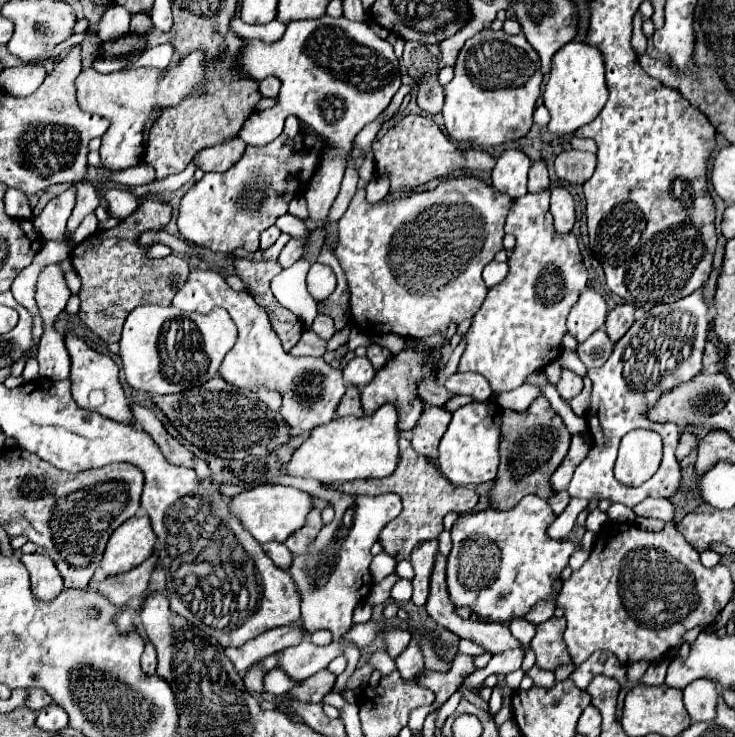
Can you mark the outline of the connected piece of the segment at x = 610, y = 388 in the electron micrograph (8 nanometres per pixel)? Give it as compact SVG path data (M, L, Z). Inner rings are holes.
M702 290L672 302L660 304L648 310L642 318L638 318L632 328L616 342L610 360L602 368L590 368L588 378L592 380L592 398L590 398L590 416L588 416L588 430L592 432L594 444L588 456L578 464L574 478L568 486L568 494L574 498L594 498L598 496L608 498L612 502L622 502L628 508L640 504L644 498L670 498L680 490L682 472L680 464L674 456L680 430L676 424L656 424L644 418L644 412L660 398L660 394L668 392L670 388L692 380L702 370L702 352L706 344L706 334L710 328L710 308L702 298ZM634 428L654 430L662 436L664 456L660 462L658 472L654 478L646 480L642 486L632 488L614 478L614 462L618 454L618 444L622 436Z

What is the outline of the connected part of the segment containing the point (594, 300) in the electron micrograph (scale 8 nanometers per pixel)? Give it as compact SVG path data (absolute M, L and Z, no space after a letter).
M584 290L568 314L568 332L578 342L584 342L592 332L604 326L606 312L606 300L594 290Z

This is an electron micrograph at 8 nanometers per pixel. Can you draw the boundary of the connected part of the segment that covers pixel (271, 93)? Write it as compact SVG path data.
M268 76L264 80L260 80L260 94L268 96L268 98L276 98L280 90L280 80L276 76Z

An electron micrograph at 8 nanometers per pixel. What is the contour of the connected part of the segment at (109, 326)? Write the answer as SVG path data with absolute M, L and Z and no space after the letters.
M146 198L136 214L120 222L112 230L98 230L84 242L76 244L70 262L82 278L82 288L78 292L82 306L82 322L106 344L118 342L122 334L122 324L126 316L142 304L168 306L174 294L186 284L190 268L178 258L148 258L150 246L140 246L138 238L142 232L158 232L172 218L172 206L158 198Z

